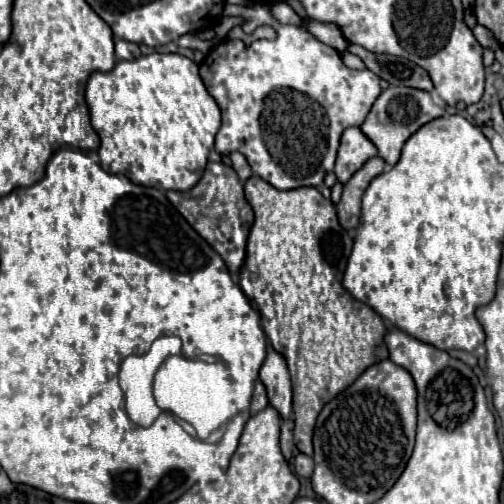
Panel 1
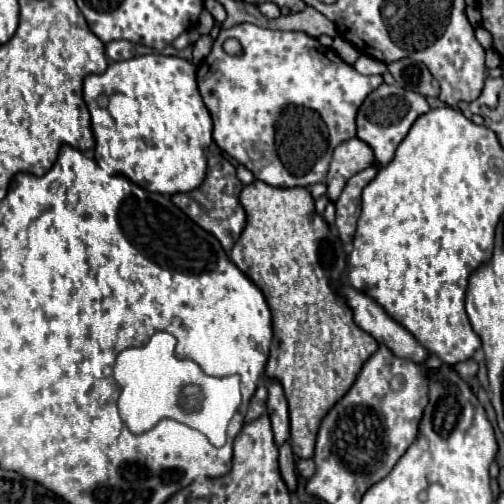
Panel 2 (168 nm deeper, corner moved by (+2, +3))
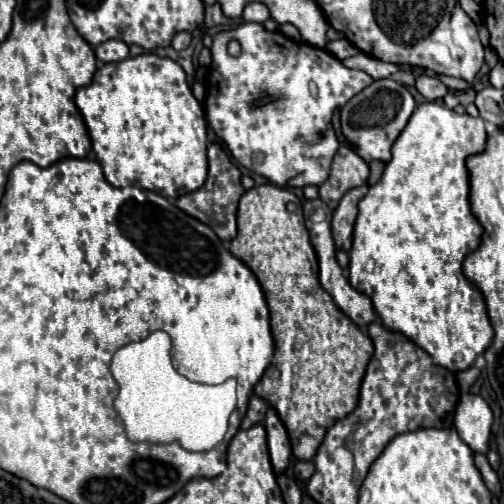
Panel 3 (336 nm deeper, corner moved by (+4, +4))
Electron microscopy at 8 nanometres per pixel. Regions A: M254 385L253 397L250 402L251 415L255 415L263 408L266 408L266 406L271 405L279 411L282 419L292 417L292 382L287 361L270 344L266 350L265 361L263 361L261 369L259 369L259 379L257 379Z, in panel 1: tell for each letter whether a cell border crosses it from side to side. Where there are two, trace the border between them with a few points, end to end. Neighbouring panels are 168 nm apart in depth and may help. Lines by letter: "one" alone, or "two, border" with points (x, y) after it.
A: two, border (259, 378), (264, 385), (269, 404)

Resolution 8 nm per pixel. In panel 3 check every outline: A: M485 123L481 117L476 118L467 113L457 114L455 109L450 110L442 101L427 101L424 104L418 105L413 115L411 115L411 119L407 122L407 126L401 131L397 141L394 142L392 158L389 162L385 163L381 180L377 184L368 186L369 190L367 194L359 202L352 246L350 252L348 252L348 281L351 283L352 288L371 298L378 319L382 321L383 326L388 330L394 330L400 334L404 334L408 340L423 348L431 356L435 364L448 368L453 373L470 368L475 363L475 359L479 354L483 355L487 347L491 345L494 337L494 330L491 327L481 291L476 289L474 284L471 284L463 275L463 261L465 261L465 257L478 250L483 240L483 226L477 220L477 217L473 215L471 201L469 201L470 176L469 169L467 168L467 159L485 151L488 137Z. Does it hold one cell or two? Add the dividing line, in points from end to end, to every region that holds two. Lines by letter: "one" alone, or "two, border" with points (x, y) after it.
A: one

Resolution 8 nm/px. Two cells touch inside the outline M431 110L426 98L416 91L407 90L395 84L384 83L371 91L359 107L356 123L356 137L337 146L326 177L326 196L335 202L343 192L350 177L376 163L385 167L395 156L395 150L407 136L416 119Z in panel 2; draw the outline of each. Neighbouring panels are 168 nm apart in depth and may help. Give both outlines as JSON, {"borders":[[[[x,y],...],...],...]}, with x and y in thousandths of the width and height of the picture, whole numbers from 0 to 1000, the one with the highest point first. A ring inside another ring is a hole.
{"borders":[[[[762,165],[736,181],[712,212],[706,244],[706,272],[740,298],[744,323],[764,331],[784,310],[784,298],[808,270],[825,236],[855,218],[845,194],[825,181],[808,179],[784,167]]],[[[702,272],[669,290],[647,351],[647,389],[665,401],[681,381],[694,351],[740,329],[744,312],[736,292]]]]}

